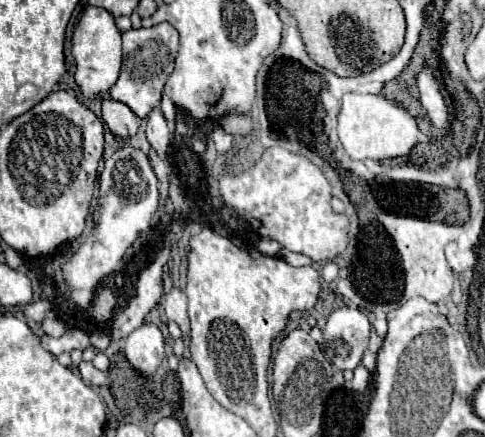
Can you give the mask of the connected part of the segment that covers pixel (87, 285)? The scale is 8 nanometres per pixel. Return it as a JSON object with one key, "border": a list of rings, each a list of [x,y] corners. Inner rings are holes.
{"border":[[[123,145],[105,161],[105,171],[99,181],[99,199],[93,211],[95,225],[79,251],[63,265],[63,275],[71,287],[69,299],[75,305],[85,309],[91,303],[97,285],[117,269],[125,249],[135,241],[137,233],[153,225],[159,207],[157,183],[159,179],[153,173],[147,155],[133,145]]]}

